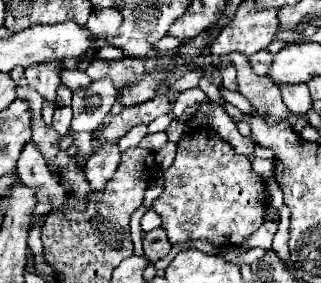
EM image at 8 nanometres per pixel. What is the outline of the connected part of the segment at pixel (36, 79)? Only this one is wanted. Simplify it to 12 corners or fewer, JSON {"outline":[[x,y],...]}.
{"outline":[[59,60],[25,70],[29,88],[55,106]]}

